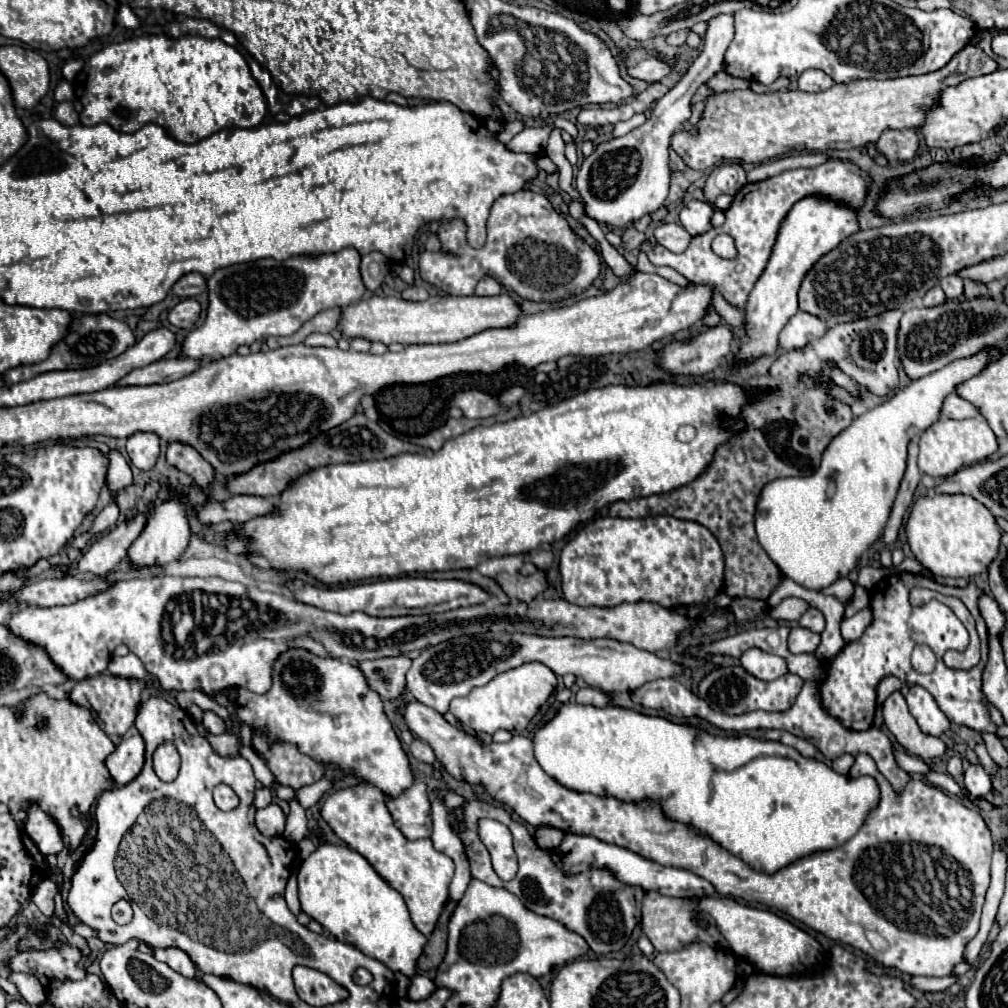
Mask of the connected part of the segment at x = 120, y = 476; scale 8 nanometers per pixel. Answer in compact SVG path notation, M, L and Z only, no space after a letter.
M109 450L107 454L107 478L105 478L113 498L117 498L117 492L133 484L133 474L127 464L127 460L117 450Z

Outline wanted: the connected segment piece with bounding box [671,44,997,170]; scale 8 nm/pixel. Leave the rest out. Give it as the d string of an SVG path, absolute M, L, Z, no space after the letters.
M965 46L947 66L937 72L923 76L907 76L895 80L855 80L847 84L833 84L825 92L809 94L801 90L779 90L767 94L755 94L753 90L735 90L725 94L713 94L703 110L701 120L695 130L679 130L671 136L671 148L683 158L683 162L693 170L707 170L725 160L739 160L747 164L761 164L765 160L782 157L795 150L807 148L815 152L831 150L849 150L861 148L869 142L877 142L883 130L887 128L919 128L925 118L925 110L935 106L939 92L949 84L961 82L971 76L983 76L997 70L997 64L977 46Z

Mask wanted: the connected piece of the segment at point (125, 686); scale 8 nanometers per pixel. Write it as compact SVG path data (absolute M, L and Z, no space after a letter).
M107 674L105 676L105 688L95 694L93 702L89 700L91 696L87 696L87 692L83 690L83 684L77 682L73 686L73 690L69 692L69 700L77 706L83 706L87 710L91 710L101 726L101 730L107 734L107 736L113 736L113 734L119 734L123 736L135 722L135 716L137 716L137 710L139 710L139 704L141 704L141 694L145 690L147 682L145 680L137 680L137 678L121 678L121 676L113 676L113 674Z

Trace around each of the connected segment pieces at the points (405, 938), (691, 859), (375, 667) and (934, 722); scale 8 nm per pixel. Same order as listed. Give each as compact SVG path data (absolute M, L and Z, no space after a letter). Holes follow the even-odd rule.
M325 842L303 860L297 882L303 912L317 920L339 942L359 948L393 972L401 972L407 978L415 976L415 964L427 938L411 922L403 896L393 890L359 852Z
M411 702L401 708L401 716L405 718L409 730L431 744L435 756L439 762L443 762L443 768L447 774L461 782L469 784L481 784L487 794L509 808L515 810L515 814L539 828L539 826L555 826L557 830L563 832L573 832L573 834L587 834L595 836L603 842L623 846L647 860L653 860L663 866L671 868L683 868L689 870L705 880L709 880L715 890L721 896L733 896L741 898L751 904L763 904L769 908L777 908L795 920L803 922L805 926L811 926L813 930L839 940L839 944L849 944L853 948L863 950L871 958L875 958L879 964L899 970L909 976L949 976L953 972L953 966L963 962L963 950L967 942L977 934L979 930L979 918L981 918L981 908L985 902L985 892L989 888L989 866L991 866L991 854L993 854L993 838L991 832L981 818L979 810L967 808L961 804L957 798L945 794L941 788L913 776L911 782L907 784L905 792L897 796L887 782L887 778L877 770L875 760L869 754L859 754L855 756L855 764L851 766L849 776L873 776L879 784L881 790L881 800L877 808L869 812L869 818L861 826L861 830L845 842L841 848L827 850L827 852L815 852L807 858L801 858L777 874L761 874L751 870L743 860L737 856L729 854L725 848L709 840L707 836L699 834L687 824L673 822L669 820L663 810L659 808L657 802L645 800L645 802L635 802L635 804L625 804L619 802L617 798L601 798L589 792L575 792L553 778L547 778L547 796L539 794L539 798L529 796L525 788L519 786L517 778L521 772L529 772L529 768L537 762L533 756L533 744L527 736L515 734L513 740L505 744L485 744L481 738L467 734L459 726L451 726L439 712L431 710L429 706L423 706L421 702ZM865 930L875 930L879 932L885 942L887 950L877 952L871 948Z
M395 656L363 660L355 666L359 666L373 692L377 692L385 700L397 700L405 690L405 674L411 668L411 660L407 656Z
M909 686L905 690L909 712L925 734L941 736L949 728L949 718L939 710L935 698L923 686Z

